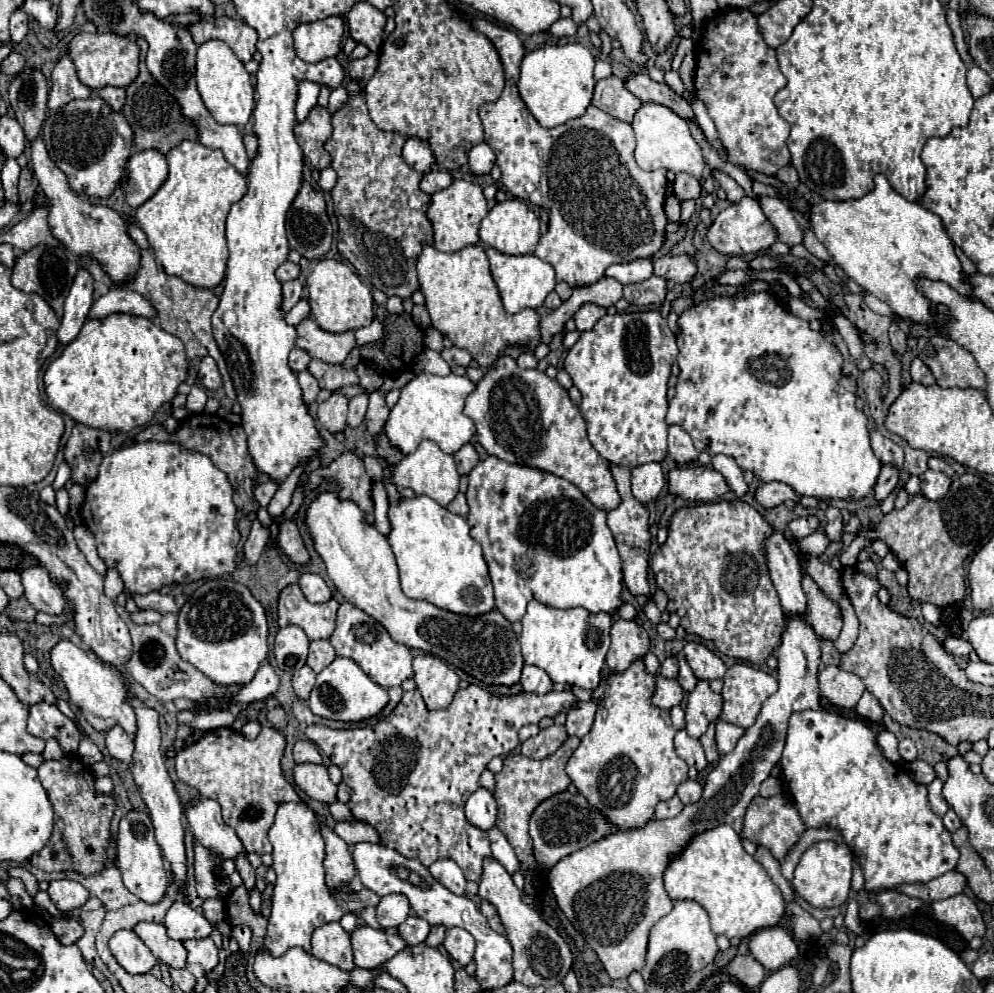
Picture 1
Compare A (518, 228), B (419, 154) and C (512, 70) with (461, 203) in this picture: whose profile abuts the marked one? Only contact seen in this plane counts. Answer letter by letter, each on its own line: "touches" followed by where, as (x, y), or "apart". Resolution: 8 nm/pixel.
A: touches (479, 226)
B: apart
C: apart

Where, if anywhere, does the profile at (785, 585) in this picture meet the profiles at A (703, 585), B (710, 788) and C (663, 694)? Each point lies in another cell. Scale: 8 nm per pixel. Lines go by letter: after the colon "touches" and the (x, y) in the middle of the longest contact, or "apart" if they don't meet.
A: touches (769, 575)
B: touches (795, 614)
C: apart

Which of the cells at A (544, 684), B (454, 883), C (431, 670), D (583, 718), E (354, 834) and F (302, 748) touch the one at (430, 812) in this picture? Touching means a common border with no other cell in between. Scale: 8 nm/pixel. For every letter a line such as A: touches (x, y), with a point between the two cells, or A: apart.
A: touches (537, 693)
B: touches (455, 863)
C: touches (434, 709)
D: touches (577, 701)
E: touches (369, 825)
F: touches (316, 746)

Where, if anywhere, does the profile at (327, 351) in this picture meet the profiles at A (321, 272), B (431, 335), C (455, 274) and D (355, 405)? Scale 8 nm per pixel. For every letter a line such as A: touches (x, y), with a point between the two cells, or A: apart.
A: touches (326, 329)
B: apart
C: apart
D: apart

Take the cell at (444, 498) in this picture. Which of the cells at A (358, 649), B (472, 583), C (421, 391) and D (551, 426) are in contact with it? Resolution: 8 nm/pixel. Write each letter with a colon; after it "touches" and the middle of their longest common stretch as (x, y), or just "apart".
A: apart
B: touches (432, 499)
C: touches (435, 443)
D: apart

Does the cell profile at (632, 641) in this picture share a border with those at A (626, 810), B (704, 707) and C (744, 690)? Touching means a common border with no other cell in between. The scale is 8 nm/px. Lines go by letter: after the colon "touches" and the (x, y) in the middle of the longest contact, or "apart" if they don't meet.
A: touches (622, 671)
B: apart
C: apart

